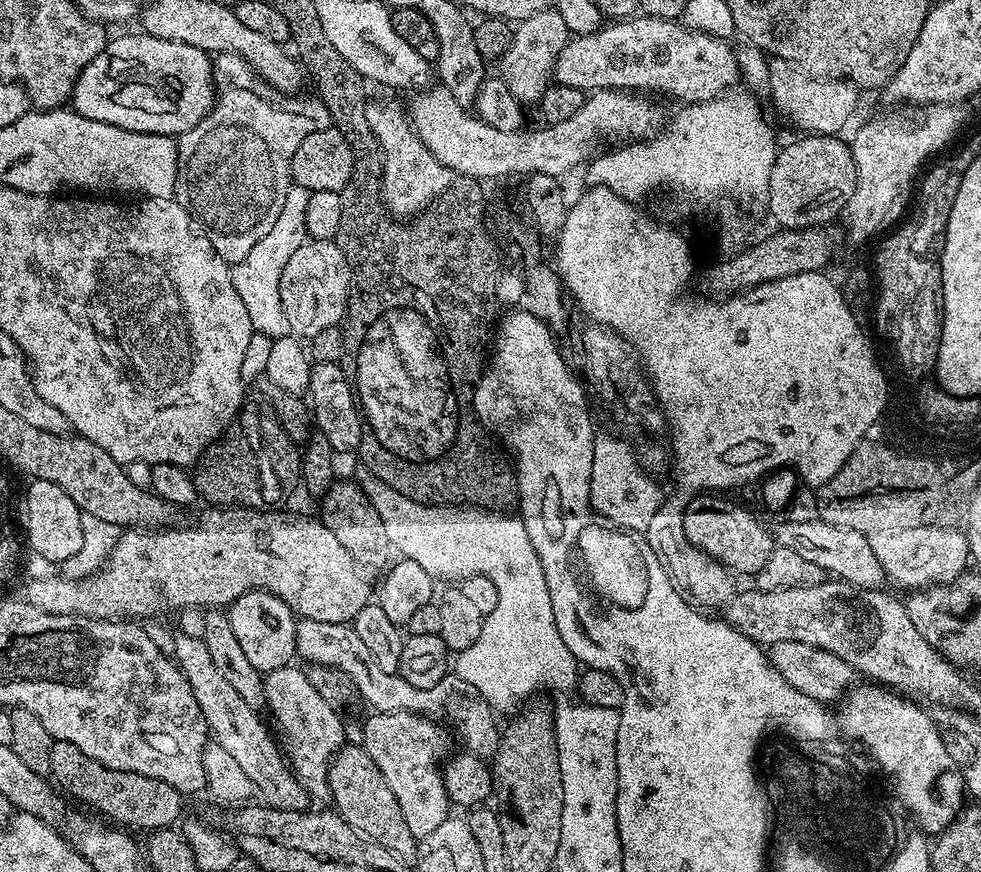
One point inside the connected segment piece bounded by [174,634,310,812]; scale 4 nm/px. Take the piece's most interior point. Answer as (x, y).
(236, 727)

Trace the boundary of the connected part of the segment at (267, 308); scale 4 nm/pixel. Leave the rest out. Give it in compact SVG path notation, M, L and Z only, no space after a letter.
M291 184L286 190L286 202L282 202L282 214L274 222L270 234L257 242L237 264L231 265L234 290L238 290L238 298L246 306L246 314L250 314L253 332L261 332L270 337L287 336L290 333L290 322L286 322L286 310L282 310L282 270L286 270L286 262L290 262L290 254L298 250L308 239L306 230L306 205L310 203L311 192L302 186Z

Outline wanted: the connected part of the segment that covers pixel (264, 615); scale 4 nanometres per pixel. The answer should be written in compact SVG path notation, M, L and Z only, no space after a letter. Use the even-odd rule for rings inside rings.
M244 592L227 609L230 627L246 653L246 658L261 674L267 674L279 668L289 667L297 655L296 613L278 598L269 592Z

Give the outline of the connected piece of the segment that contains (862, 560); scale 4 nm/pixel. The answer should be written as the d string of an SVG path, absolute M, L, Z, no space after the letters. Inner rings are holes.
M787 518L781 520L781 524L775 525L774 528L779 547L789 548L796 554L802 554L802 558L814 562L825 573L845 580L855 588L880 590L885 587L884 567L882 562L878 562L878 558L874 558L872 541L865 533L846 526L834 526L819 518L808 522L796 522Z

